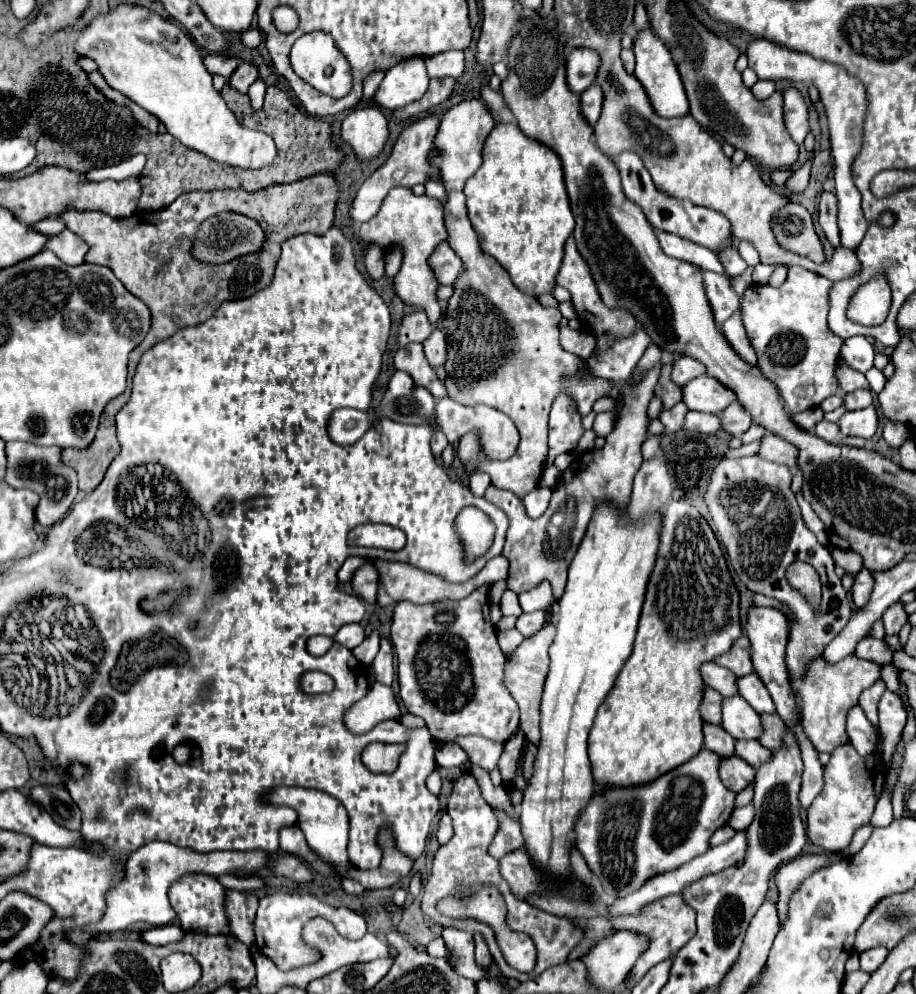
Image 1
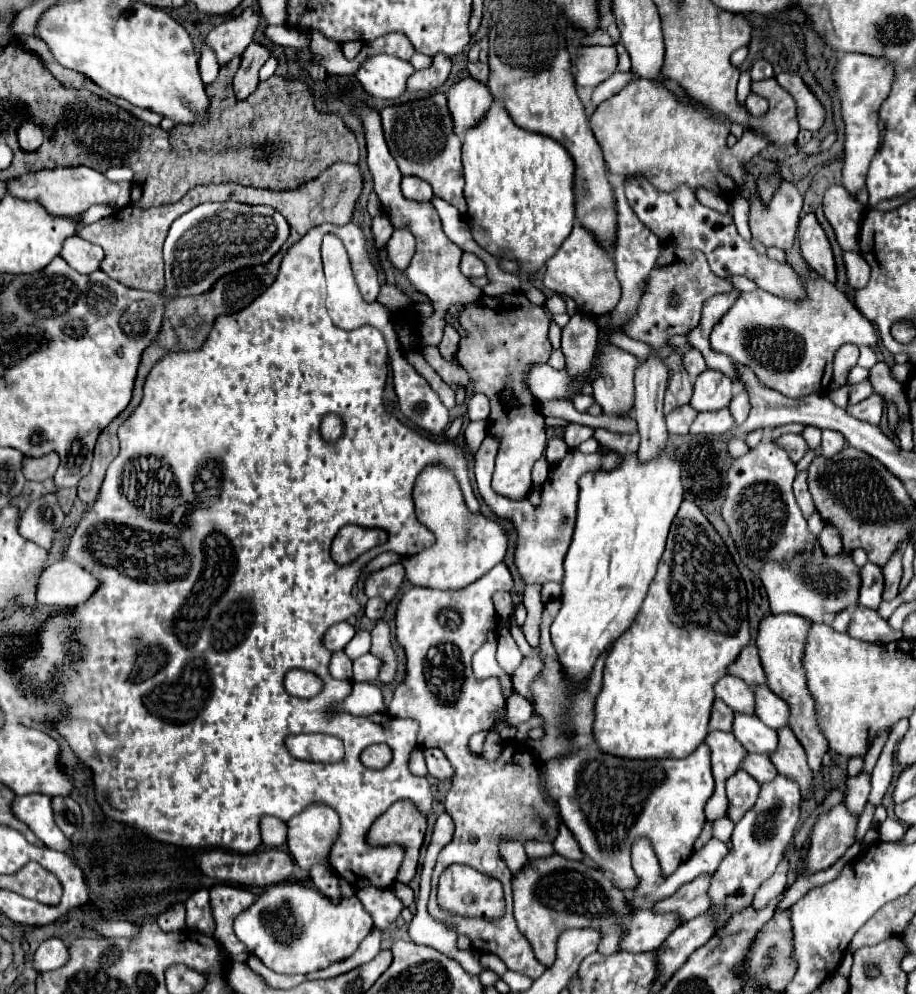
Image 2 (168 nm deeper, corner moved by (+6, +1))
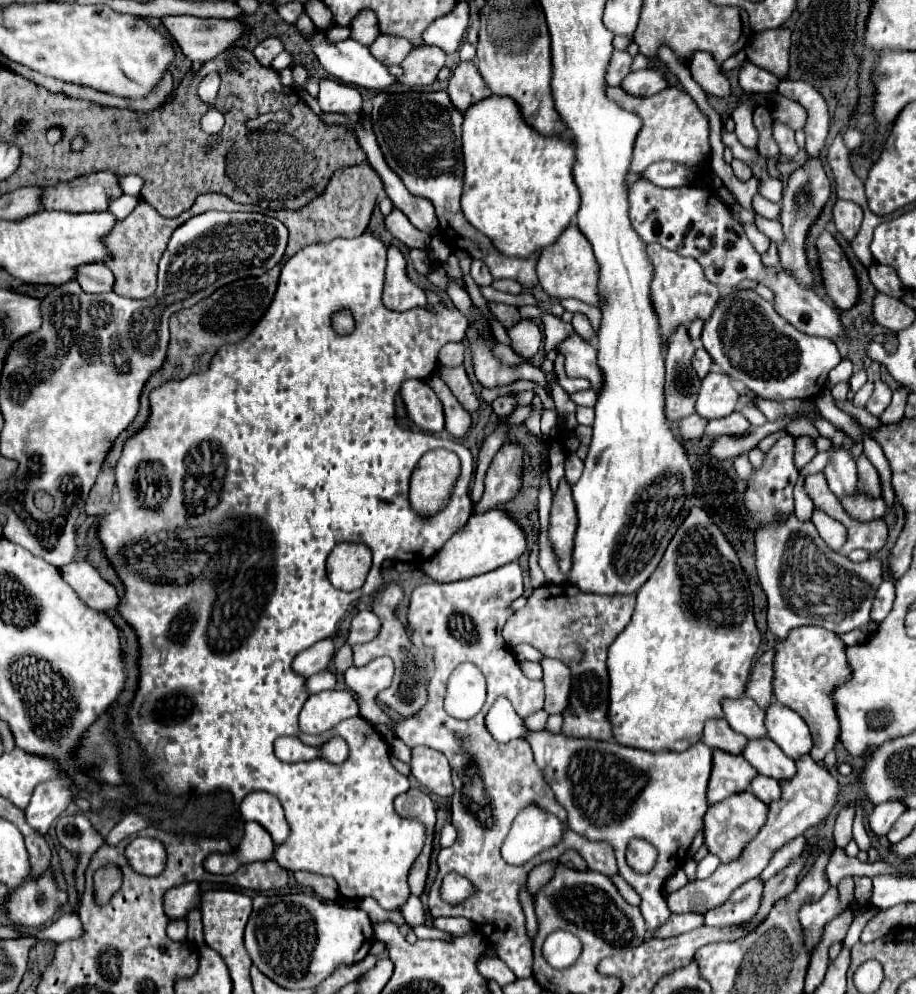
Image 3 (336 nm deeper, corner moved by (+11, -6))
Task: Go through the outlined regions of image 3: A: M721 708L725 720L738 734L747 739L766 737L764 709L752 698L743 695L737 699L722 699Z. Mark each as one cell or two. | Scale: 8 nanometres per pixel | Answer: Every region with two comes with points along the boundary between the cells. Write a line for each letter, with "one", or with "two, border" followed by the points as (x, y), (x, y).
A: one

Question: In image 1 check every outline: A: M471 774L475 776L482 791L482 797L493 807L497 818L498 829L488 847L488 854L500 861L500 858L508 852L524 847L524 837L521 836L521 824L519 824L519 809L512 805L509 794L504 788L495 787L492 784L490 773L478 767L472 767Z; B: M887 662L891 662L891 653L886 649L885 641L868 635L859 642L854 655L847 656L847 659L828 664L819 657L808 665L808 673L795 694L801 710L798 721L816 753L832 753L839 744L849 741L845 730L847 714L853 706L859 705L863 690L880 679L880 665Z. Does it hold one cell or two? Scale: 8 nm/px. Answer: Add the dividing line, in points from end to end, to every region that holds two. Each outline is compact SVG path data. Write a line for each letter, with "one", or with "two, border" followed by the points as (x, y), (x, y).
A: two, border (493, 807), (498, 806), (518, 819)
B: two, border (852, 655), (875, 661), (879, 665)

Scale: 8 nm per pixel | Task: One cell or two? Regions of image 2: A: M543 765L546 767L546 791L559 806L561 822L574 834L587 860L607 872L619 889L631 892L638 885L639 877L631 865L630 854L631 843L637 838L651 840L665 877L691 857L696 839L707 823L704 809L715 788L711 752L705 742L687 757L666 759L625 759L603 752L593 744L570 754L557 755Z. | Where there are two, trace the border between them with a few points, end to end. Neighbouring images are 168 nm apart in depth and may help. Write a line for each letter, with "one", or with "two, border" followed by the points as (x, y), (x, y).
A: one

